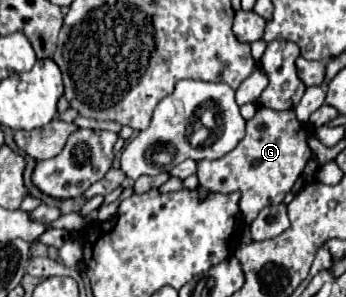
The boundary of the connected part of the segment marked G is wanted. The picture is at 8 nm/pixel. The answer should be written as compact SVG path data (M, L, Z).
M260 108L256 116L246 122L246 136L236 146L236 150L218 160L198 162L198 180L202 188L212 192L230 194L240 190L240 212L242 218L250 224L262 208L284 200L286 192L300 178L310 156L312 150L308 146L308 134L304 132L304 124L296 120L292 112L288 114Z

